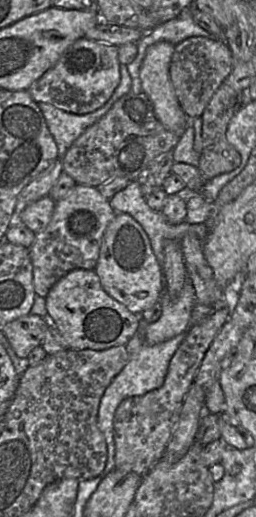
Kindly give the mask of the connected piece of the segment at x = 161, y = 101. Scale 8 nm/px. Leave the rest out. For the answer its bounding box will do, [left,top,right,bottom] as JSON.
[140,41,190,137]

